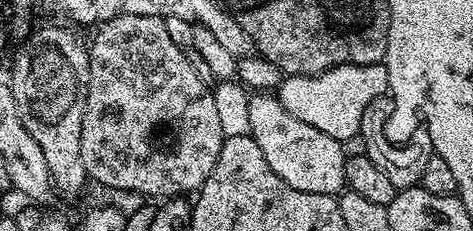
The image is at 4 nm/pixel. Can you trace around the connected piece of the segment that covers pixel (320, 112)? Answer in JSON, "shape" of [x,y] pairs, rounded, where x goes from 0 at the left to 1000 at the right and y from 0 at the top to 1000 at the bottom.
{"shape":[[[770,277],[767,286],[706,286],[700,303],[687,303],[674,320],[617,320],[598,333],[596,355],[590,359],[584,385],[584,420],[605,481],[617,502],[626,502],[626,519],[643,519],[643,537],[660,537],[660,554],[677,554],[677,571],[685,571],[693,589],[702,589],[715,615],[727,615],[738,593],[753,589],[765,558],[765,506],[778,468],[778,450],[801,437],[810,416],[808,403],[818,403],[825,390],[825,351],[820,346],[820,312],[814,281],[808,277]]]}

